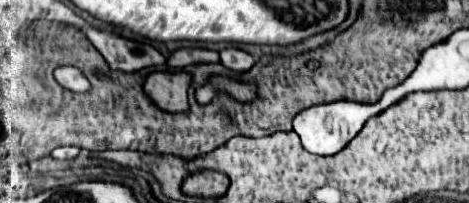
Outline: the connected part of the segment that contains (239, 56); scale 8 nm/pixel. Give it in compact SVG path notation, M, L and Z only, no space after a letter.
M224 48L220 50L220 62L230 68L230 70L236 70L236 72L244 72L248 68L252 68L252 64L256 62L254 56L250 56L248 52L244 50L238 50L238 48Z

